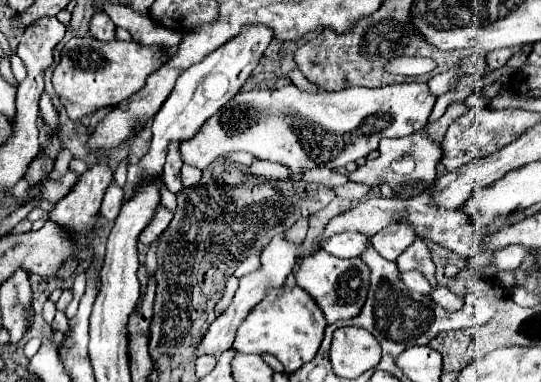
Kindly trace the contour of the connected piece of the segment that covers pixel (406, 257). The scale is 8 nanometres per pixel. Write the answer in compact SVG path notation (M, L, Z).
M414 239L414 243L396 259L396 265L400 271L410 271L410 269L416 269L420 271L428 281L430 281L430 287L434 289L436 287L436 279L434 279L434 263L430 259L430 249L428 249L428 243L426 239Z

